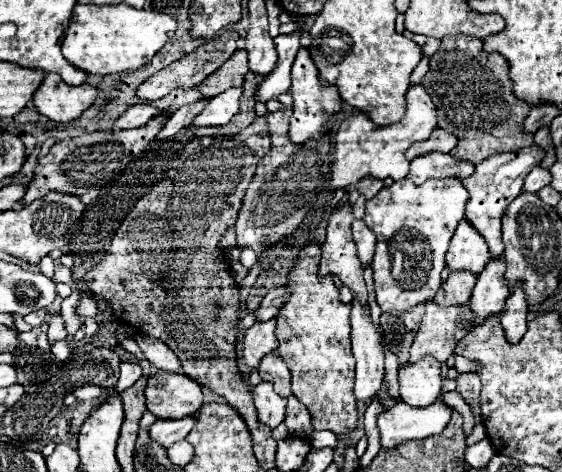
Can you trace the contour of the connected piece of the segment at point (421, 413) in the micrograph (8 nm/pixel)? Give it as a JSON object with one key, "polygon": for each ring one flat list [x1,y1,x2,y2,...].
{"polygon":[[438,400,428,408,412,408,406,402,394,404,378,416,382,448,394,448,406,440,424,440,440,434,452,418,452,408]]}

